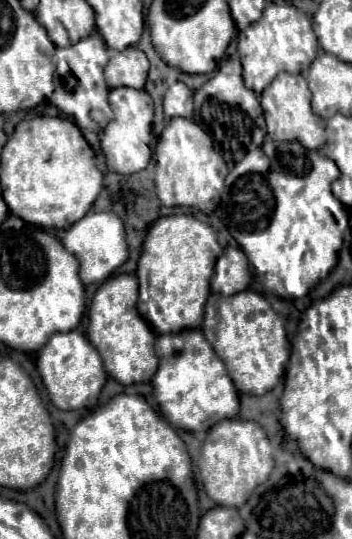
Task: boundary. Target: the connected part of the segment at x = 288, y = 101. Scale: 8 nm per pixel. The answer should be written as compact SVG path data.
M280 72L274 82L262 92L262 108L264 118L268 126L268 136L272 140L288 140L288 142L300 142L308 150L318 150L326 142L326 122L316 116L310 108L310 90L308 82L302 76L294 76L288 72Z

